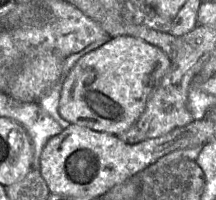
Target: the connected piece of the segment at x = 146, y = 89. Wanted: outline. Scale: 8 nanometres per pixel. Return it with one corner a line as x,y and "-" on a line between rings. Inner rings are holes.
129,35
112,37
99,48
82,56
72,67
62,85
59,113
71,124
119,135
127,131
140,117
148,98
167,73
170,65
170,57
157,46

